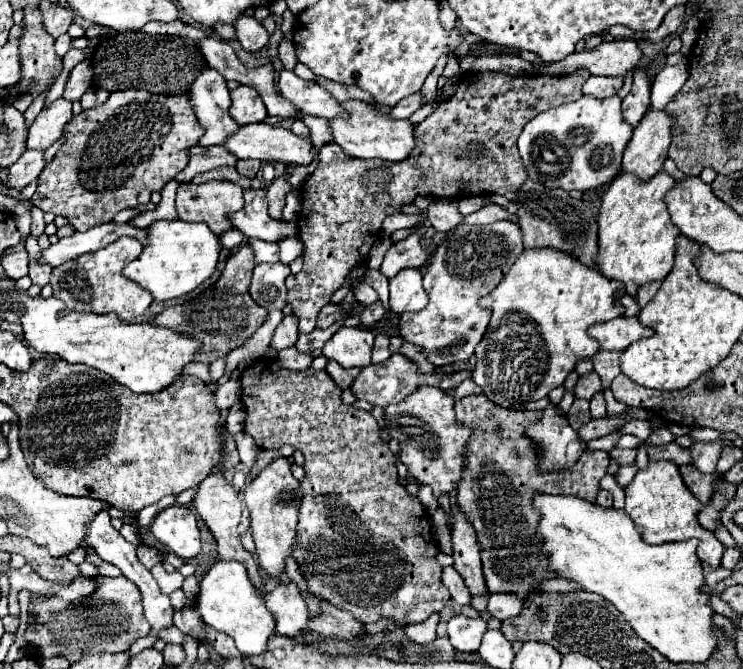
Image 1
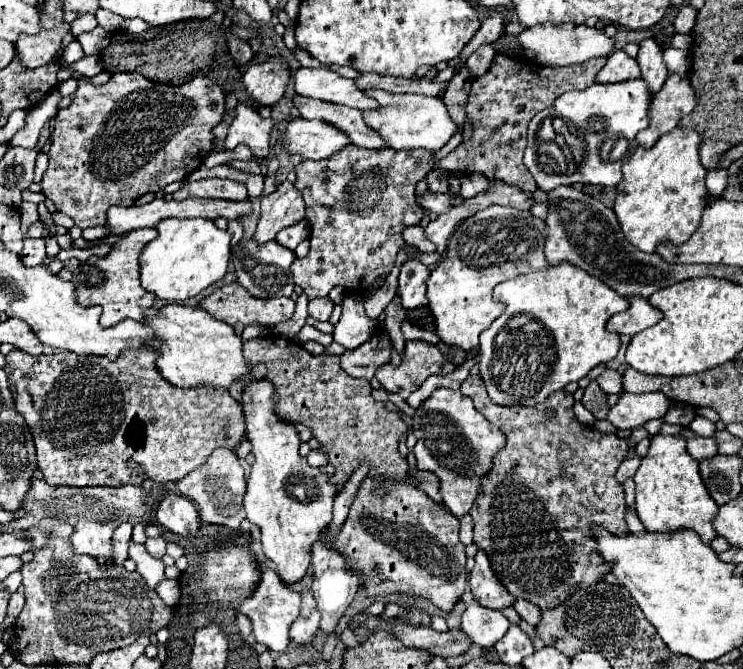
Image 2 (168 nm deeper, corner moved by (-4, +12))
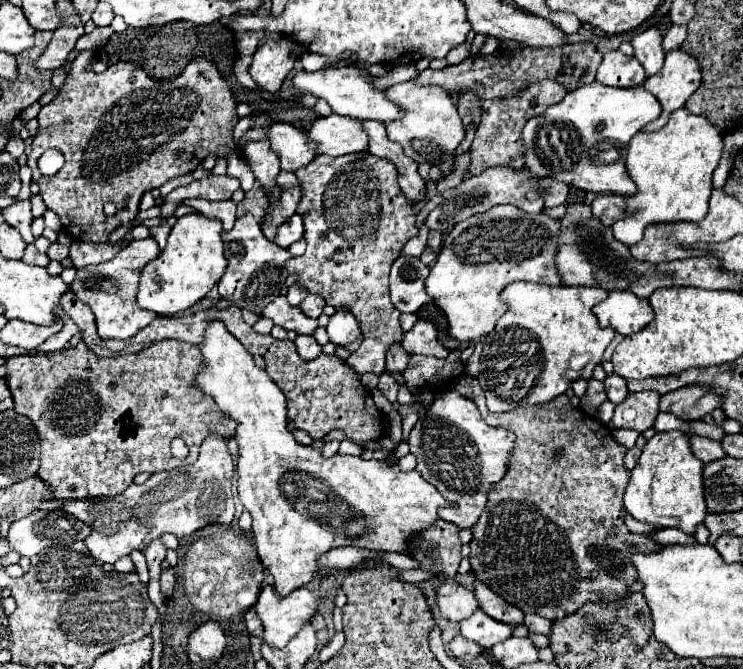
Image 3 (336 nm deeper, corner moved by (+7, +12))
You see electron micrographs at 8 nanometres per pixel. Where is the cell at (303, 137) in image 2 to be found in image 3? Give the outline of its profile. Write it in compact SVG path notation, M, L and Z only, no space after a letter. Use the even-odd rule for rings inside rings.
M332 114L318 118L308 130L308 138L318 142L318 152L342 156L350 152L368 152L368 134L354 118Z

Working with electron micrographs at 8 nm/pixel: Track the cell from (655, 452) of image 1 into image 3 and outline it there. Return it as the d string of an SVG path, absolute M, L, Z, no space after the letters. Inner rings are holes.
M692 436L692 452L704 464L720 460L720 458L726 456L726 452L724 452L720 442L710 440L710 438L702 438L702 436Z

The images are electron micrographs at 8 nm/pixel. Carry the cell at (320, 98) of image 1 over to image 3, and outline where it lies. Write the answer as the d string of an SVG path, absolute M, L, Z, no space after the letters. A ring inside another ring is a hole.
M354 64L342 66L342 68L326 68L320 72L300 72L294 76L294 88L300 92L308 92L316 98L324 98L330 104L332 112L342 114L342 116L350 116L356 120L392 122L402 116L400 108L396 108L396 104L392 104L386 98L384 90L376 88Z

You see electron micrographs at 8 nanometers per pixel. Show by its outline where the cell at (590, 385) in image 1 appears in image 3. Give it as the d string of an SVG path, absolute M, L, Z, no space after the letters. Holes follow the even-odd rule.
M616 374L608 376L608 378L604 380L604 384L606 384L608 400L610 400L612 404L620 404L620 402L630 394L630 392L628 392L628 386L626 386L626 380L620 378L620 376L616 376Z

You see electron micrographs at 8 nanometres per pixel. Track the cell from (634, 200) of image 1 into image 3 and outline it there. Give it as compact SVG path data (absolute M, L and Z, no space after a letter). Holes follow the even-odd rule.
M686 108L676 110L664 128L656 132L638 132L628 144L628 156L626 166L628 174L638 186L638 192L634 196L628 196L628 214L624 220L614 222L612 234L616 240L620 240L626 246L632 246L642 240L644 228L648 224L660 224L660 222L700 222L708 212L708 198L712 194L712 174L722 158L724 150L724 130L716 128L708 122L706 116L692 114Z

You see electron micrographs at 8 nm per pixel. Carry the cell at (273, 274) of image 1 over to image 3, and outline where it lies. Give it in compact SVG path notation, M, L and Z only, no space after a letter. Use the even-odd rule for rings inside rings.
M246 214L236 220L234 228L230 232L222 234L224 238L224 254L228 260L228 268L224 278L218 282L218 294L220 298L232 302L238 308L246 308L250 312L260 314L276 296L282 294L284 282L288 278L288 272L284 268L286 260L292 258L292 254L278 244L270 242L260 228L260 222Z

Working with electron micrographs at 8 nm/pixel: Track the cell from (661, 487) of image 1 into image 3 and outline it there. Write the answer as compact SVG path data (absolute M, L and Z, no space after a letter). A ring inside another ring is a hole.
M672 430L656 432L646 446L636 468L630 472L630 482L624 494L626 510L638 520L658 524L662 528L678 528L686 534L694 534L696 526L708 514L702 486L704 464L690 450L690 436Z

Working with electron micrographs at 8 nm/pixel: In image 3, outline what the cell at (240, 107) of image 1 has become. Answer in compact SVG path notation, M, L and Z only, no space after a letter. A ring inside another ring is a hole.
M290 38L268 40L258 46L256 54L252 56L250 76L268 92L278 92L284 78L294 68L298 56L304 54L304 48Z

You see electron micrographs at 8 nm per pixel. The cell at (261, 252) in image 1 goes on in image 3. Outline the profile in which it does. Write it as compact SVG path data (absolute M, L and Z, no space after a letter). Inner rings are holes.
M294 214L292 218L288 218L280 228L278 228L278 234L276 234L276 244L282 246L282 248L288 248L292 242L300 240L304 236L304 224L302 224L302 218L298 214Z

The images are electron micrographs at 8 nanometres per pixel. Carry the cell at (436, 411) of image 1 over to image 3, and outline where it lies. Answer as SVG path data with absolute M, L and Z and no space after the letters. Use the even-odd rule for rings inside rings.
M444 390L434 396L432 408L428 408L426 418L416 422L408 444L410 452L418 458L416 470L424 476L424 480L434 484L448 502L454 504L438 510L442 520L464 530L476 524L486 508L492 484L496 484L508 470L514 442L514 432L508 432L506 428L494 428L484 422L478 406L470 398L460 396L456 390Z

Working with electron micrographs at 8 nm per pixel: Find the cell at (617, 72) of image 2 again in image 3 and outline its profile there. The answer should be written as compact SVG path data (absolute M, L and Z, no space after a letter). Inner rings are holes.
M620 50L606 52L604 60L598 68L598 82L606 86L624 86L634 88L642 86L646 80L646 72L642 64L634 56L624 56Z

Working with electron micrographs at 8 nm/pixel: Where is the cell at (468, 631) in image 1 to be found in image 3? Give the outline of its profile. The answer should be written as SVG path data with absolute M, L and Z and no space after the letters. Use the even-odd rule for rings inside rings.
M478 610L468 620L460 622L460 634L472 642L490 650L495 644L512 636L512 626L492 620L488 614Z

